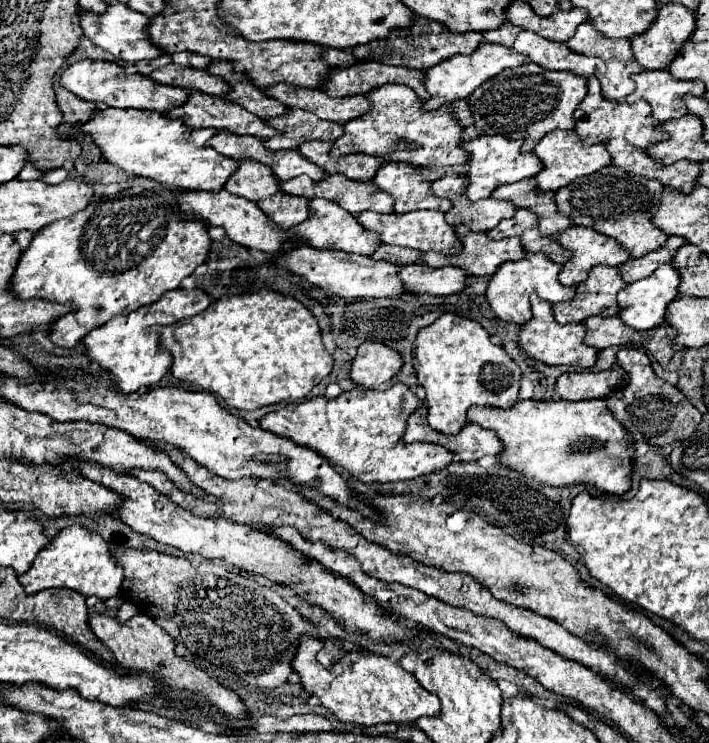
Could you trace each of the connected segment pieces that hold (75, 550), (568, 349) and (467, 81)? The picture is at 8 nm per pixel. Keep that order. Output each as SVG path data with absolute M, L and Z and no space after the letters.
M71 525L57 537L53 537L51 545L47 545L37 555L31 569L19 577L19 583L27 593L37 593L49 587L67 587L79 591L85 597L95 595L99 599L111 599L121 591L123 567L117 565L109 551L109 545L105 543L105 539L101 539L101 535L95 535L81 525Z
M533 295L531 299L531 309L533 309L533 319L523 325L521 335L519 335L521 337L519 347L531 359L543 361L547 365L573 365L573 367L583 367L583 369L595 365L599 349L585 345L585 325L583 323L559 325L553 317L553 307L547 301L537 299L537 295Z
M481 43L481 47L477 47L477 51L473 51L473 55L449 57L427 71L425 89L431 93L431 99L425 101L423 109L437 109L447 103L453 103L457 99L467 99L469 93L473 93L477 87L481 87L481 83L489 81L493 75L499 75L505 69L513 69L513 67L519 67L525 63L527 63L525 55L521 55L509 47L503 47L503 45L495 45L495 43Z

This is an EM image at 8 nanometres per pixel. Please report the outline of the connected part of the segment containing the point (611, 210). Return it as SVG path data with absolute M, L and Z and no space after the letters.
M609 165L601 171L581 177L575 183L559 189L555 193L557 207L577 225L591 227L607 237L619 241L631 257L647 255L657 247L663 247L669 239L659 227L653 227L653 207L657 207L657 199L661 199L663 185L655 179L647 179L641 175L631 175L619 171L619 167Z

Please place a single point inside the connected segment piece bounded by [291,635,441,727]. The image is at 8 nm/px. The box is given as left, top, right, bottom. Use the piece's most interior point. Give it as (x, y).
(362, 687)

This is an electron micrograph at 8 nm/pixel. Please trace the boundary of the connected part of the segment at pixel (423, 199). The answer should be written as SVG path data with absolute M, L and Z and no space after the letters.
M385 163L373 183L393 195L395 213L409 213L415 209L435 209L447 213L453 205L449 199L435 197L431 181L423 179L413 165L407 163Z

